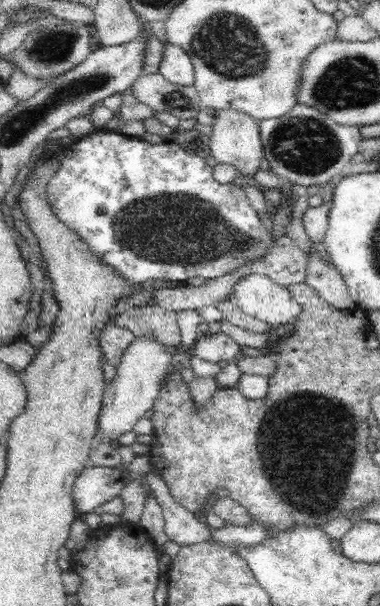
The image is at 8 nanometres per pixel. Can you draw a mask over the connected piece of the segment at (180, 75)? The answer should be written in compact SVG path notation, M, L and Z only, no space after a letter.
M171 43L163 44L163 59L159 63L159 73L169 83L190 86L194 83L194 69L189 56L181 47Z

